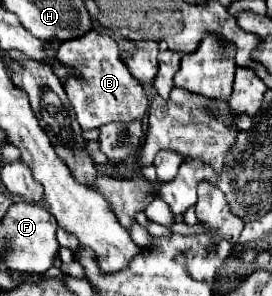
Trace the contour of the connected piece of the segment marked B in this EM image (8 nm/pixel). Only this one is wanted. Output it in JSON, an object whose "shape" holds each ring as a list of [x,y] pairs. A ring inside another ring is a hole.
{"shape":[[[97,31],[87,33],[81,39],[65,41],[57,49],[59,61],[65,65],[71,65],[77,73],[81,73],[85,79],[69,79],[67,83],[67,95],[75,110],[75,115],[81,129],[99,129],[105,123],[111,121],[137,121],[143,119],[149,99],[145,95],[143,85],[125,69],[125,63],[121,61],[119,47],[109,35],[101,35]]]}

